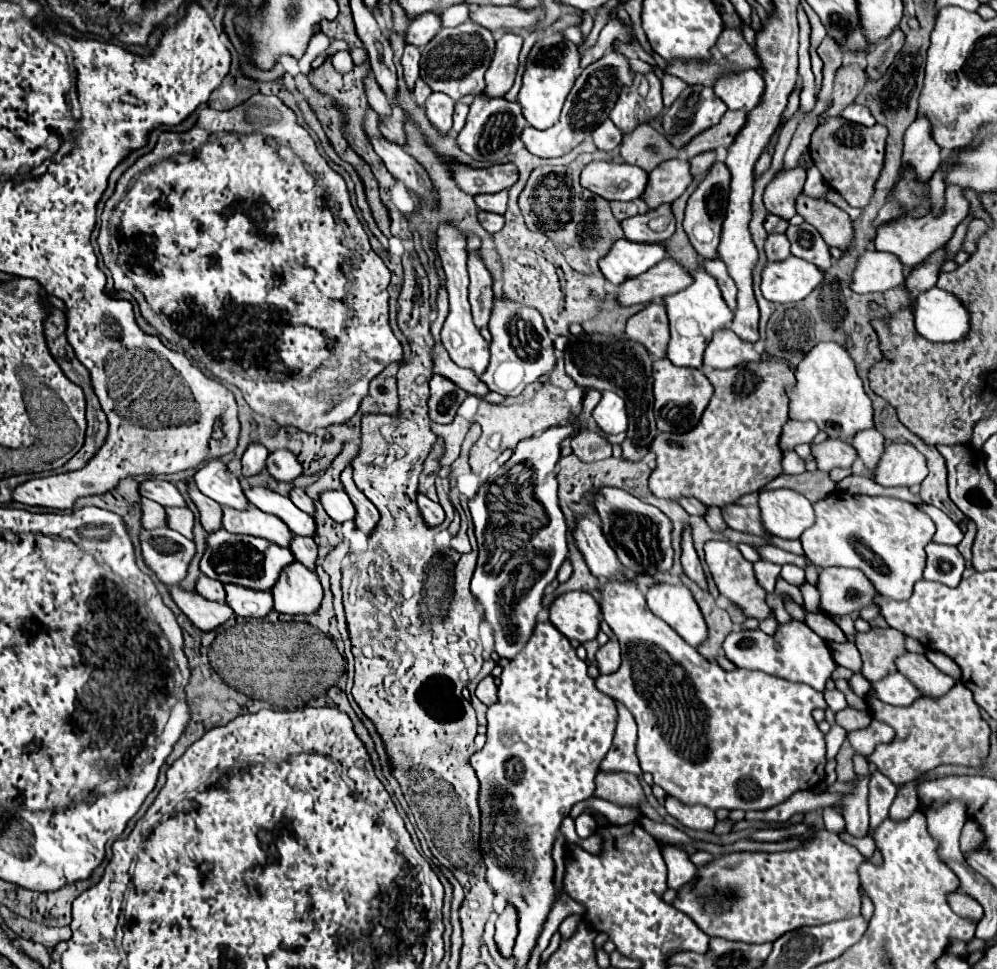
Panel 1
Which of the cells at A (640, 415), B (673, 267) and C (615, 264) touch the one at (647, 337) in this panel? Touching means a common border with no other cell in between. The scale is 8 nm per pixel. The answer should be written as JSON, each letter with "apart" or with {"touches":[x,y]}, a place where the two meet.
{"A":{"touches":[646,349]},"B":{"touches":[652,301]},"C":"apart"}

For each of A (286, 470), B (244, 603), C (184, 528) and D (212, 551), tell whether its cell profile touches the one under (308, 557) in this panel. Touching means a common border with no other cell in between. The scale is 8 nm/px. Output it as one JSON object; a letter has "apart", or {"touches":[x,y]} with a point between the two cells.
{"A":"apart","B":"apart","C":"apart","D":{"touches":[291,552]}}

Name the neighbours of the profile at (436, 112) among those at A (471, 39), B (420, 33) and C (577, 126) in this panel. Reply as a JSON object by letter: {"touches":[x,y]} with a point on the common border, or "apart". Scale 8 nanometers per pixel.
{"A":{"touches":[445,94]},"B":"apart","C":"apart"}

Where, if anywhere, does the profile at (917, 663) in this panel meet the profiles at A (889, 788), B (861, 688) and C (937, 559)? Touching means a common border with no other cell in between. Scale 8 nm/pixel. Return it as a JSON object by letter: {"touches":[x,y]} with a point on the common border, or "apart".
{"A":"apart","B":"apart","C":"apart"}

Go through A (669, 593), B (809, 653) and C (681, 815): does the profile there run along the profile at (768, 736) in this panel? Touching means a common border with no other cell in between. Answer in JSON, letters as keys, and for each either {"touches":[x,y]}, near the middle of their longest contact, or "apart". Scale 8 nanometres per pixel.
{"A":{"touches":[667,623]},"B":{"touches":[782,678]},"C":{"touches":[691,804]}}

